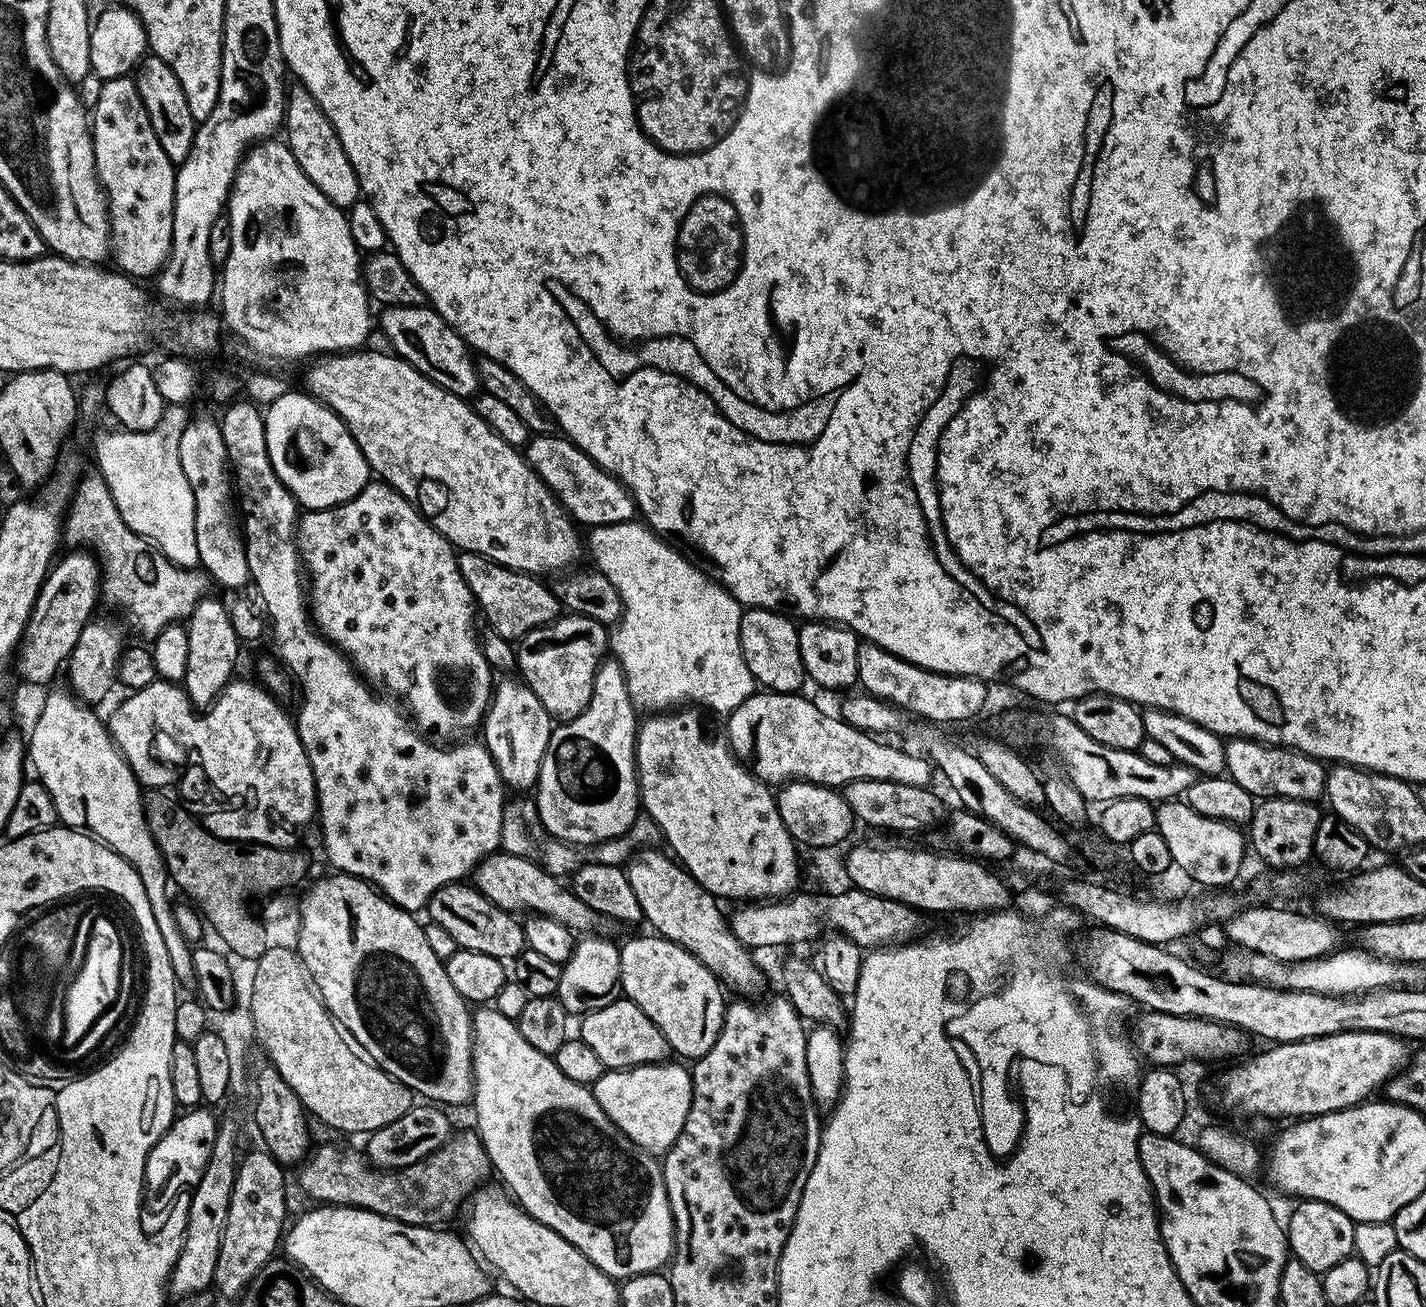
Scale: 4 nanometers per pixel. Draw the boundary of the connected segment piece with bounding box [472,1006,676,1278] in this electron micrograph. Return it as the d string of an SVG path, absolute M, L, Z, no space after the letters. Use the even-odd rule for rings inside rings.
M480 1006L472 1012L472 1075L474 1077L474 1105L476 1104L477 1126L475 1127L478 1129L480 1141L483 1142L488 1155L488 1163L494 1169L495 1175L497 1172L504 1179L503 1187L511 1193L524 1211L530 1213L538 1222L550 1226L550 1230L562 1234L562 1238L566 1238L566 1242L570 1242L579 1252L586 1254L586 1258L590 1258L590 1262L594 1262L598 1270L602 1270L613 1278L659 1272L671 1261L676 1246L676 1227L672 1221L661 1161L651 1152L639 1148L633 1140L626 1138L626 1134L622 1134L622 1130L618 1130L618 1126L614 1126L614 1122L610 1122L606 1110L598 1106L596 1096L589 1085L579 1084L566 1078L566 1074L558 1070L555 1059L534 1050L534 1046L530 1046L530 1042L522 1038L516 1022L506 1018L506 1014L502 1014L494 1006Z

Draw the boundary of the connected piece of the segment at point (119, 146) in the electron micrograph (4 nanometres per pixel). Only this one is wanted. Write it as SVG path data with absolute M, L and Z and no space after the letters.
M131 75L103 81L98 102L90 112L90 127L96 176L108 198L108 218L112 226L110 252L114 260L116 256L115 267L133 278L155 277L164 267L172 249L177 165L173 164L170 158L166 158L166 150L162 150L154 134L154 126L150 126L146 106L142 106L142 98Z

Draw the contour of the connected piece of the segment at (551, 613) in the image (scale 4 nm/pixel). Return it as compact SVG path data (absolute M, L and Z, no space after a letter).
M460 552L458 559L460 573L466 586L470 586L477 609L482 613L483 619L484 616L488 619L487 627L497 632L503 640L519 641L530 630L541 628L561 615L560 600L547 583L540 581L543 579L526 572L516 572L473 552Z

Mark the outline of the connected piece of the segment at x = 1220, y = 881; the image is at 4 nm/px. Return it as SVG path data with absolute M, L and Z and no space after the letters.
M1183 799L1166 800L1157 807L1155 831L1166 838L1173 865L1177 869L1181 868L1190 879L1205 884L1208 887L1205 889L1227 889L1228 883L1239 874L1244 864L1245 833L1237 825L1224 820L1202 818L1202 814L1190 810Z

